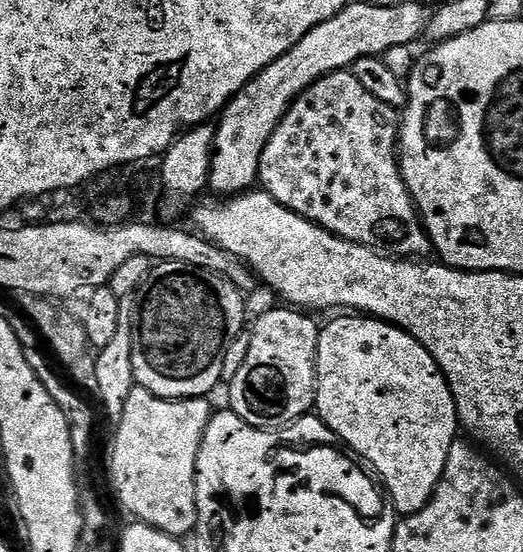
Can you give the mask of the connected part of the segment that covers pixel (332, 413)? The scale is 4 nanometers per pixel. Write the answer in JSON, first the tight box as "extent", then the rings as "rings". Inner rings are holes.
{"extent":[314,314,461,517],"rings":[[[339,314],[336,320],[325,323],[319,330],[319,349],[315,359],[315,406],[314,411],[320,420],[324,420],[329,426],[347,444],[348,449],[356,457],[368,460],[372,464],[374,475],[381,481],[382,487],[388,496],[391,497],[391,505],[394,506],[396,513],[400,517],[411,516],[419,512],[431,500],[431,495],[435,492],[439,481],[443,479],[445,462],[449,458],[449,450],[455,444],[457,433],[461,425],[459,415],[455,409],[455,399],[451,393],[451,387],[448,386],[447,380],[443,377],[443,372],[439,369],[439,363],[431,357],[429,350],[420,340],[415,340],[409,332],[397,328],[393,324],[388,324],[386,320],[376,320],[368,318],[363,314]]]}

